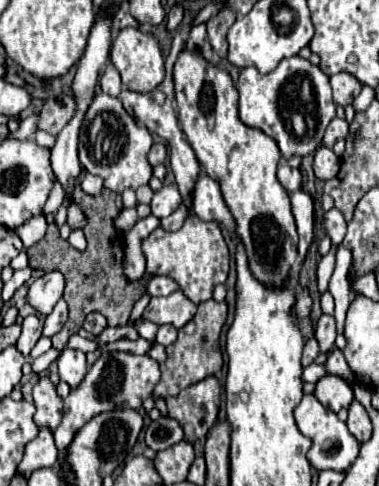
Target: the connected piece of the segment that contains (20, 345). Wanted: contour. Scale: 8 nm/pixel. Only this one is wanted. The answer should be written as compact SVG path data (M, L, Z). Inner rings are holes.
M27 316L23 320L23 332L17 340L17 350L23 354L23 356L29 356L31 348L37 344L37 340L41 338L41 332L43 332L43 322L37 318L37 316Z

